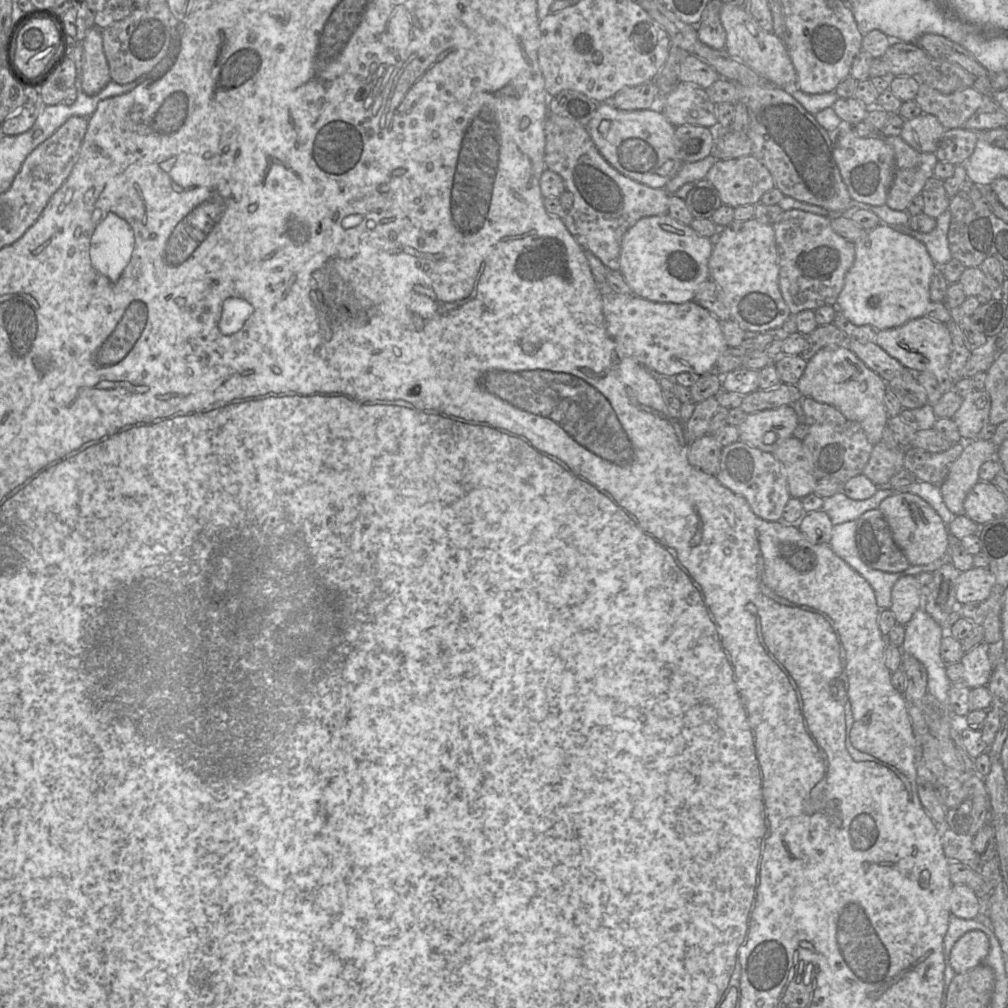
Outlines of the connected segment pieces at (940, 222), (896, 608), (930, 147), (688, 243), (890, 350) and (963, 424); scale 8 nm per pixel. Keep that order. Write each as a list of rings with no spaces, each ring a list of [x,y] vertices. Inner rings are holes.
[[[948,208],[936,218],[936,227],[929,233],[921,233],[911,229],[908,225],[888,224],[895,230],[900,230],[908,235],[915,235],[922,240],[928,253],[936,266],[943,266],[952,259],[948,242],[948,230],[950,227],[951,212]]]
[[[903,576],[894,584],[889,608],[897,624],[906,625],[922,606],[919,583],[915,576]]]
[[[923,113],[914,119],[905,120],[900,136],[919,152],[935,153],[945,131],[937,117]]]
[[[668,214],[643,217],[622,237],[619,272],[632,292],[641,298],[658,303],[685,303],[693,301],[698,286],[710,277],[708,262],[712,249],[709,238],[699,235],[689,225],[678,222]]]
[[[924,315],[909,320],[901,326],[879,330],[876,344],[909,371],[913,373],[931,373],[936,378],[942,394],[952,391],[954,382],[948,374],[951,336],[946,323],[936,321]]]
[[[974,390],[966,395],[953,420],[961,439],[974,441],[981,429],[989,424],[991,410],[990,395],[984,390]]]

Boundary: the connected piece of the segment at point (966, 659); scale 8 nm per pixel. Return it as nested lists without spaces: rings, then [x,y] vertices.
[[[984,641],[965,653],[960,662],[964,668],[962,681],[970,689],[987,686],[993,667],[988,657],[988,646]]]

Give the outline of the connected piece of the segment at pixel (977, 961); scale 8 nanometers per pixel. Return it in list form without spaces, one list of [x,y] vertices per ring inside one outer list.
[[[970,930],[955,942],[950,965],[956,974],[965,973],[983,963],[989,951],[988,936],[981,930]]]

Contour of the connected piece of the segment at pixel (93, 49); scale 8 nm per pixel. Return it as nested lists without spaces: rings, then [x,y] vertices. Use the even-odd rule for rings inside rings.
[[[91,28],[82,41],[82,89],[85,94],[93,96],[102,91],[112,80],[102,43],[102,31]]]

